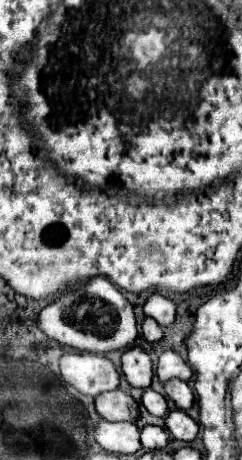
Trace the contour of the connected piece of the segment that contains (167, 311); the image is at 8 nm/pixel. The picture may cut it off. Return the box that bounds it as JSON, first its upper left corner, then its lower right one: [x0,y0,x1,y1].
[144,294,176,326]

